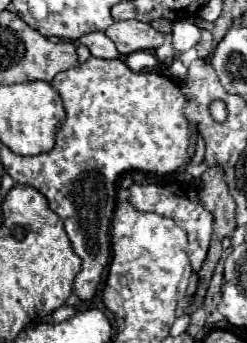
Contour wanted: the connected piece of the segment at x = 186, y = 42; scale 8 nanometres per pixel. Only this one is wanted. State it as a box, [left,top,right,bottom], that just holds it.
[172,20,201,53]

